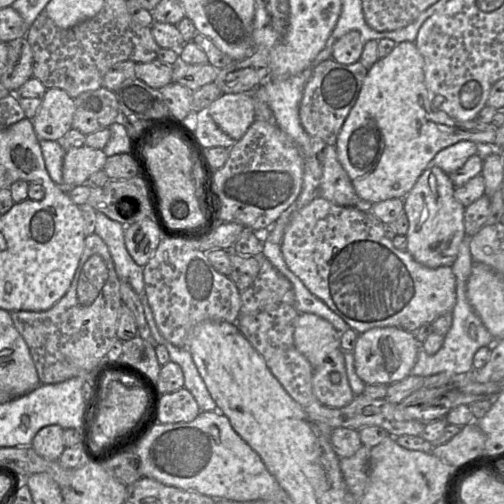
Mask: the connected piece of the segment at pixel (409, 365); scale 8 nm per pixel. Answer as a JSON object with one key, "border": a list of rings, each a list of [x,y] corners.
{"border":[[[394,326],[371,328],[357,338],[353,350],[356,373],[366,385],[399,382],[412,373],[420,346],[415,333],[405,329]]]}

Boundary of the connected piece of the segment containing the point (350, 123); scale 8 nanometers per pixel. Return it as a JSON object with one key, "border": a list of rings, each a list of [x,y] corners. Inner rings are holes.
{"border":[[[405,41],[397,43],[389,55],[379,58],[368,69],[357,101],[337,137],[337,156],[358,197],[373,205],[391,198],[405,198],[436,154],[451,145],[472,141],[481,148],[495,149],[497,129],[492,123],[458,121],[445,112],[433,110],[425,83],[423,57],[415,42]]]}

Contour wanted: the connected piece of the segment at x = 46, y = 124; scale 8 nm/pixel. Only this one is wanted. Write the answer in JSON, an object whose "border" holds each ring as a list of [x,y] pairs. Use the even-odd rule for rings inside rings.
{"border":[[[58,88],[47,89],[42,103],[31,119],[39,140],[57,141],[71,128],[75,112],[74,99]]]}

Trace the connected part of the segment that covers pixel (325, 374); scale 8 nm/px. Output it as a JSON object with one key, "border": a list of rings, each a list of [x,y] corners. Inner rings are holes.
{"border":[[[332,351],[324,362],[314,369],[313,392],[325,406],[340,408],[352,402],[355,395],[350,387],[345,366],[344,351]]]}

